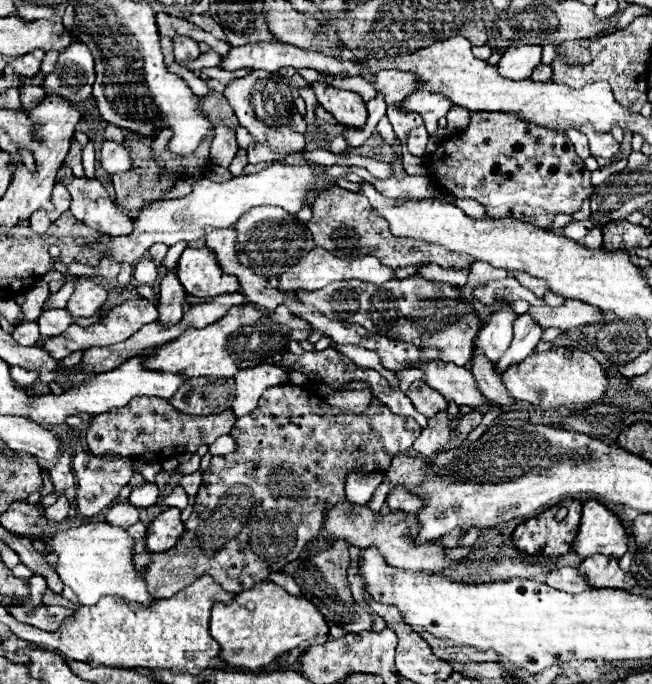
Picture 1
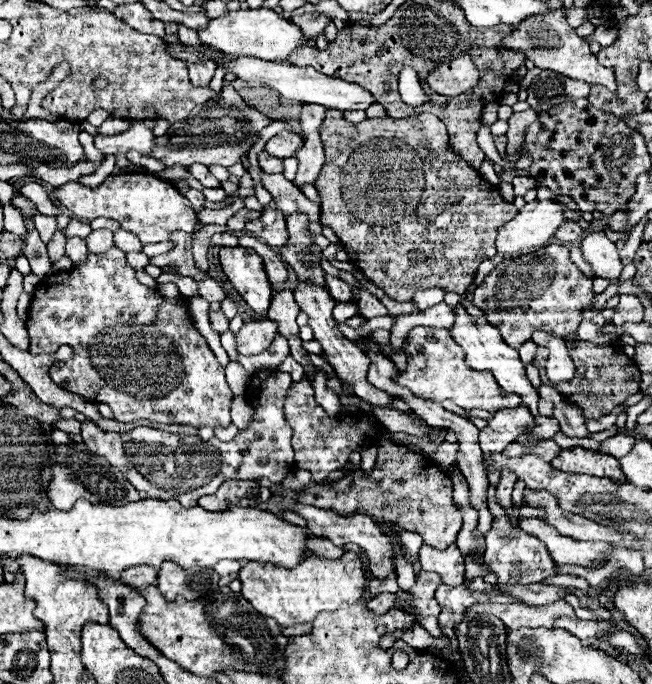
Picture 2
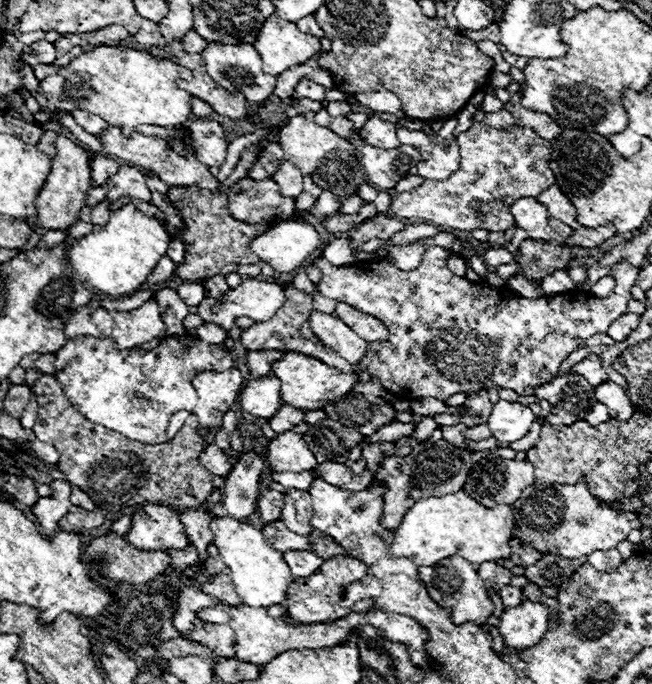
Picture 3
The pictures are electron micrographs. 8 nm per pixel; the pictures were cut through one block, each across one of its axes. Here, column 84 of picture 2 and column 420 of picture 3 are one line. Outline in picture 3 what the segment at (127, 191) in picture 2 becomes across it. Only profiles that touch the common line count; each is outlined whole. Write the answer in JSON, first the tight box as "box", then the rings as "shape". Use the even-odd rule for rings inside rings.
{"box":[390,122,556,232],"shape":[[[474,122],[466,132],[460,136],[460,168],[446,180],[426,180],[422,186],[410,190],[410,192],[400,192],[392,198],[390,210],[398,218],[422,218],[424,222],[430,222],[434,226],[450,226],[456,230],[476,230],[484,228],[488,232],[504,232],[510,226],[514,226],[514,218],[510,214],[510,206],[518,198],[536,198],[542,194],[546,188],[550,188],[556,178],[550,170],[550,152],[552,144],[544,138],[540,138],[532,128],[508,128],[508,130],[498,130],[492,128],[484,122]]]}

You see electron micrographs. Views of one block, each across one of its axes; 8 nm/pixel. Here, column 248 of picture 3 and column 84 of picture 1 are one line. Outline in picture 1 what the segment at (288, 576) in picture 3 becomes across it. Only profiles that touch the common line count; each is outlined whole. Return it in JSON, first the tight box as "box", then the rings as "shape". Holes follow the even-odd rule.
{"box":[48,524,154,606],"shape":[[[84,524],[68,530],[54,532],[48,538],[50,552],[58,554],[56,572],[60,580],[74,590],[80,606],[92,606],[102,596],[120,596],[142,606],[152,606],[154,598],[146,588],[146,580],[136,572],[132,560],[134,540],[120,526],[112,524]]]}

